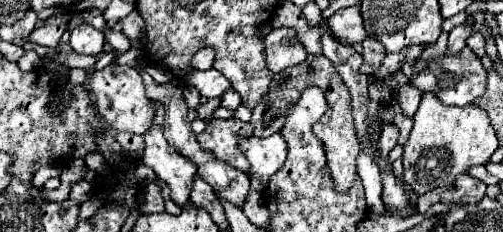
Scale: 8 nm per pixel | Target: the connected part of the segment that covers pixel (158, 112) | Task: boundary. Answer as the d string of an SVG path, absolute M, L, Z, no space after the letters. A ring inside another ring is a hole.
M154 102L154 122L144 132L142 162L150 166L156 172L156 176L170 186L172 200L180 206L186 206L196 166L166 142L162 134L162 120L164 120L164 106L160 102Z

